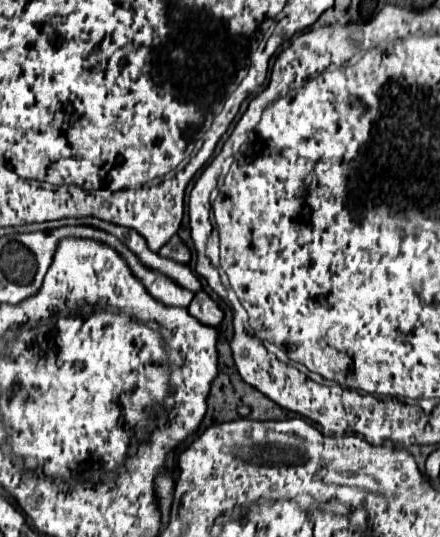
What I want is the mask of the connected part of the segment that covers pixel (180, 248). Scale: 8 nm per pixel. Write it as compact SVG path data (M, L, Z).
M177 234L159 250L159 254L167 256L167 258L173 258L177 262L189 262L191 260L191 250L187 248L187 244Z

